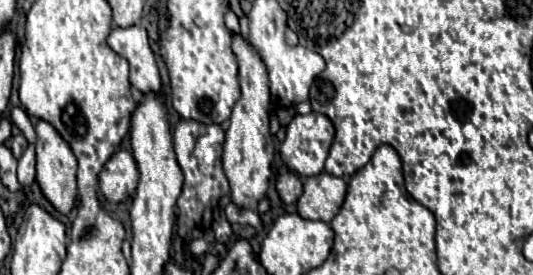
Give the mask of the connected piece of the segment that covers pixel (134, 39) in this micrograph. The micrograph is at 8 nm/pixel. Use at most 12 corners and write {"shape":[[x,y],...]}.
{"shape":[[141,25],[113,27],[109,47],[131,65],[139,93],[159,93],[161,73]]}

